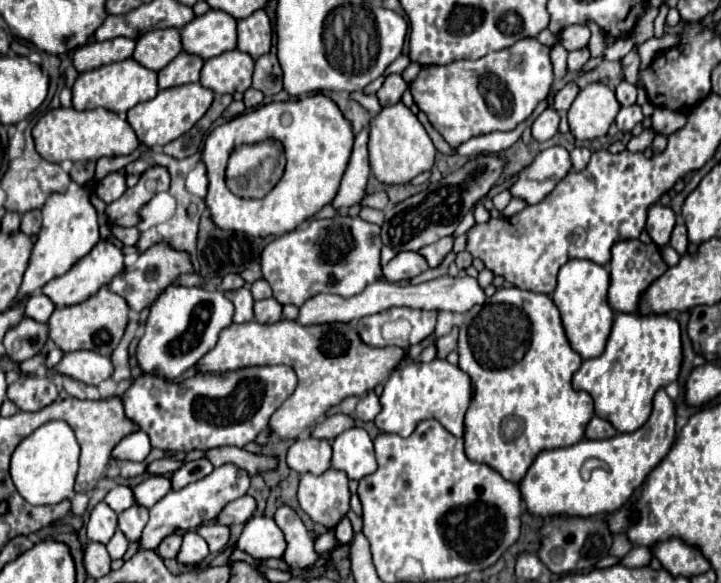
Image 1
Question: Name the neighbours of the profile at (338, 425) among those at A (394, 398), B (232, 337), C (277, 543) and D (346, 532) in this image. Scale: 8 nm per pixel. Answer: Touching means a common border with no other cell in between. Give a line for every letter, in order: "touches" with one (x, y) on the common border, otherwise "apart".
A: apart
B: touches (316, 423)
C: apart
D: apart

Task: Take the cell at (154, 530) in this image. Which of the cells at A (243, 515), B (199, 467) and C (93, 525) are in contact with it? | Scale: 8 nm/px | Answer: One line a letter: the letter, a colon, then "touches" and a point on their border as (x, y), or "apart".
A: touches (227, 504)
B: touches (194, 481)
C: apart

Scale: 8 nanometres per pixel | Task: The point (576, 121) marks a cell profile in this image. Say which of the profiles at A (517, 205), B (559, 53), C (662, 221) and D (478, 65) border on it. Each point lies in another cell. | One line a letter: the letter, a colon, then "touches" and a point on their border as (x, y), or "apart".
A: apart
B: apart
C: apart
D: apart

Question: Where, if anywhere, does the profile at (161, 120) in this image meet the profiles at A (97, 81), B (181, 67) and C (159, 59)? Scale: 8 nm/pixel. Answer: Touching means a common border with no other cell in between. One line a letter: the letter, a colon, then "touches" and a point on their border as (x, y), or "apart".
A: touches (142, 101)
B: touches (179, 85)
C: apart

